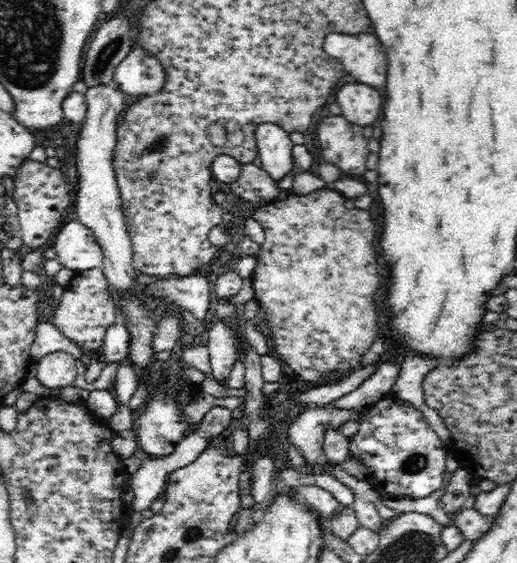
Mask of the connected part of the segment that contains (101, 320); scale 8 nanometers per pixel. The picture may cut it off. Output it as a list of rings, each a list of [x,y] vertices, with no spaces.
[[[103,269],[84,270],[63,287],[62,297],[54,312],[51,324],[66,338],[78,343],[85,352],[102,348],[106,330],[116,323],[115,305],[108,285]]]

